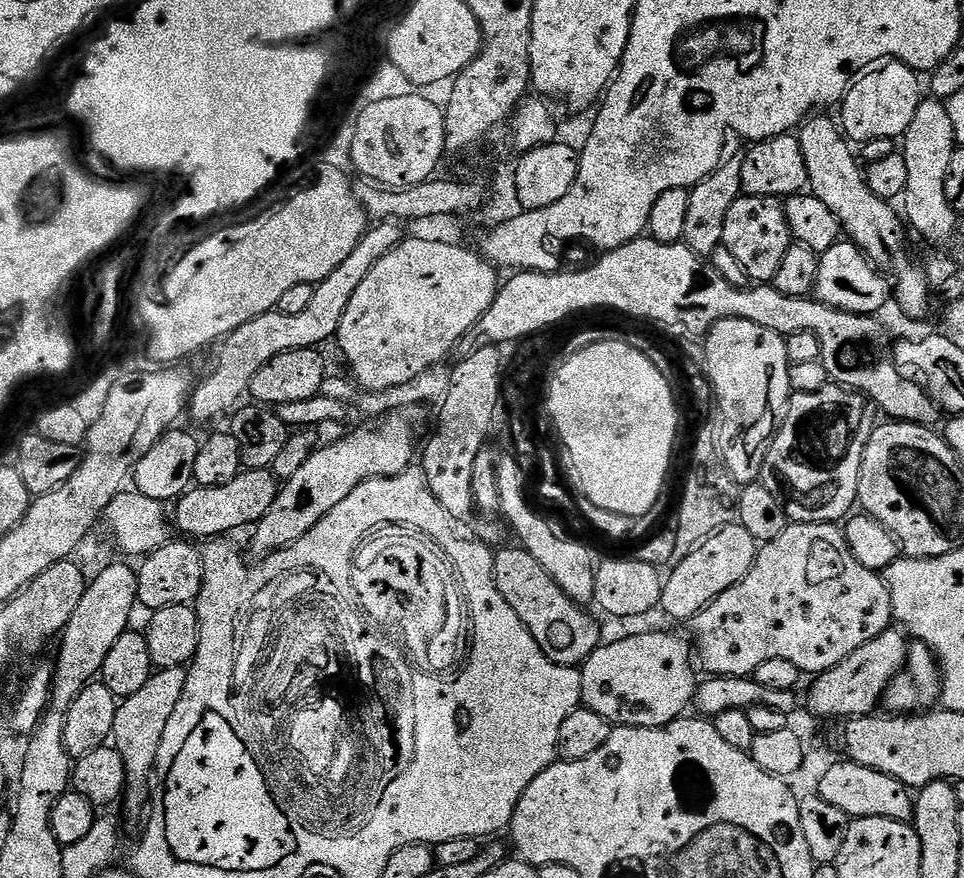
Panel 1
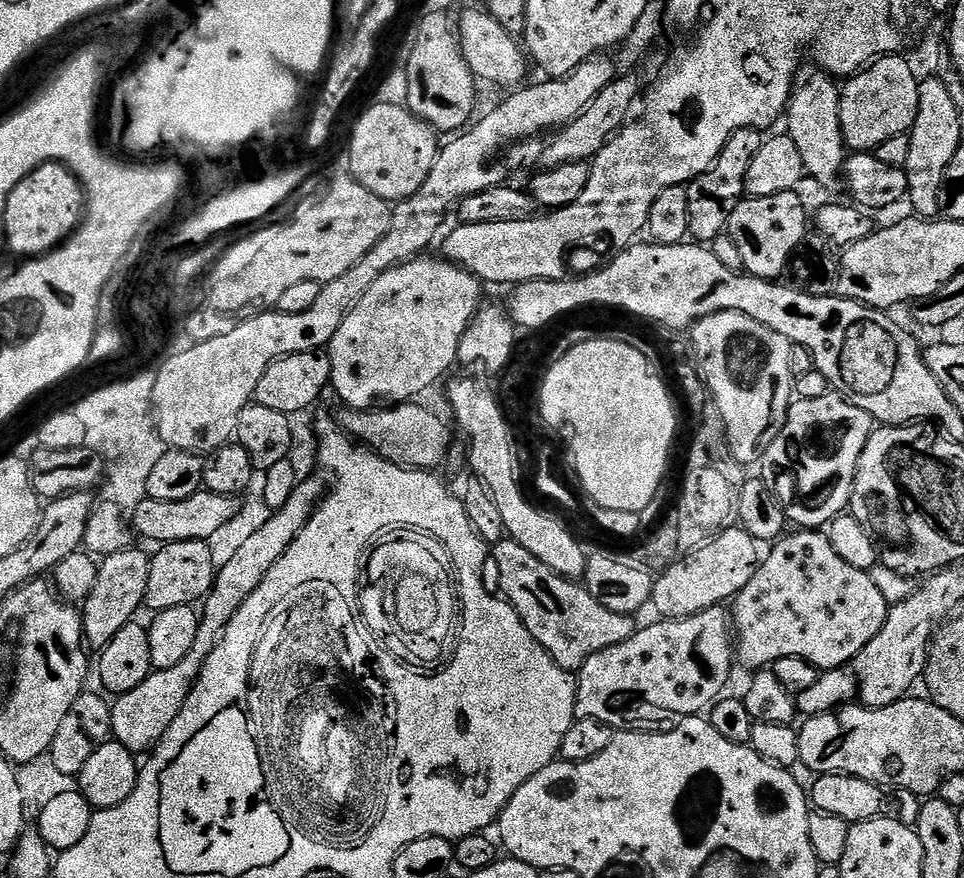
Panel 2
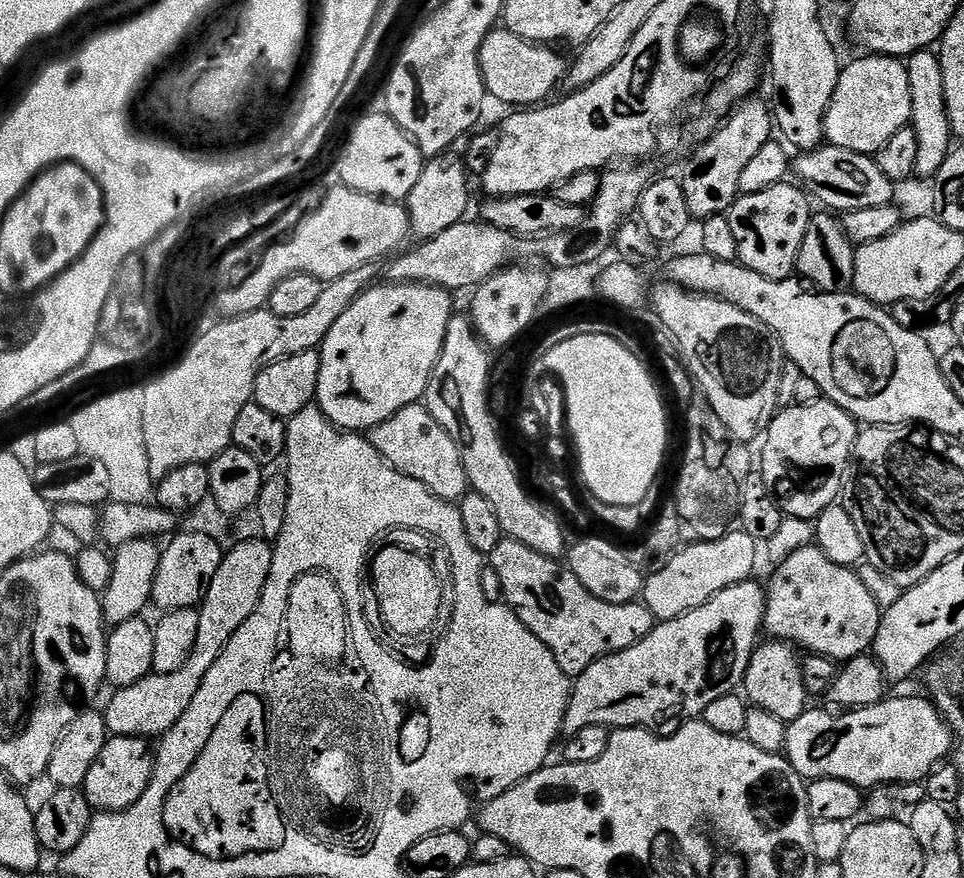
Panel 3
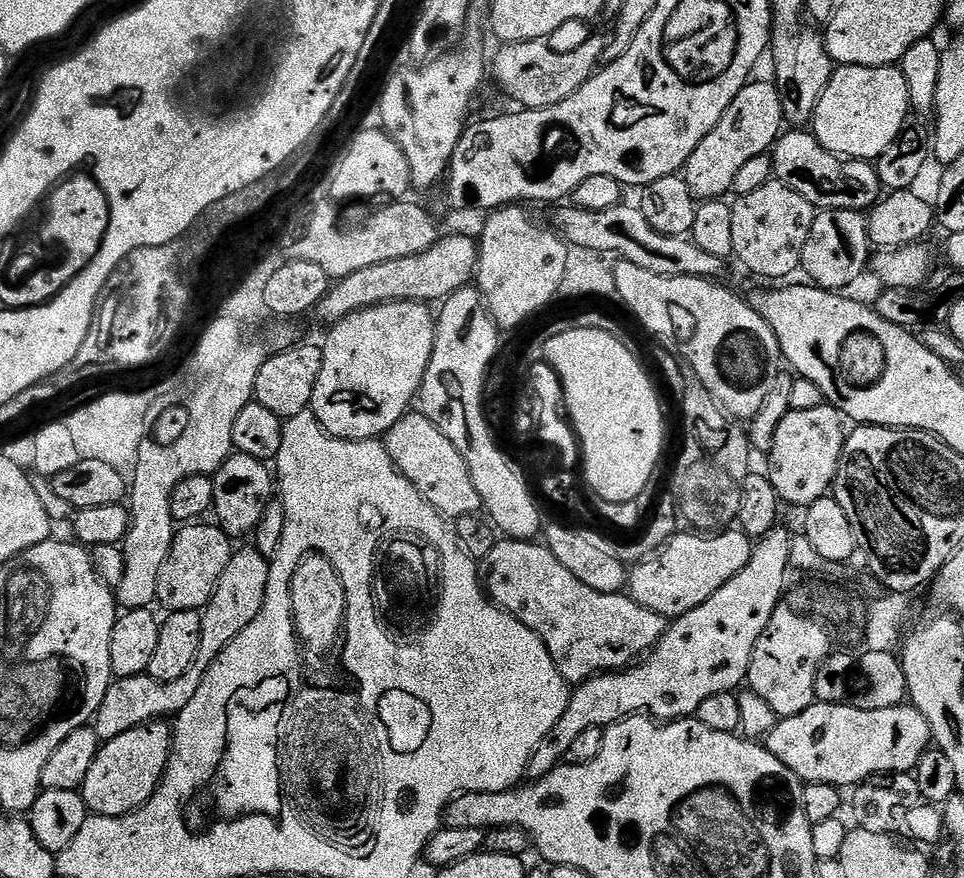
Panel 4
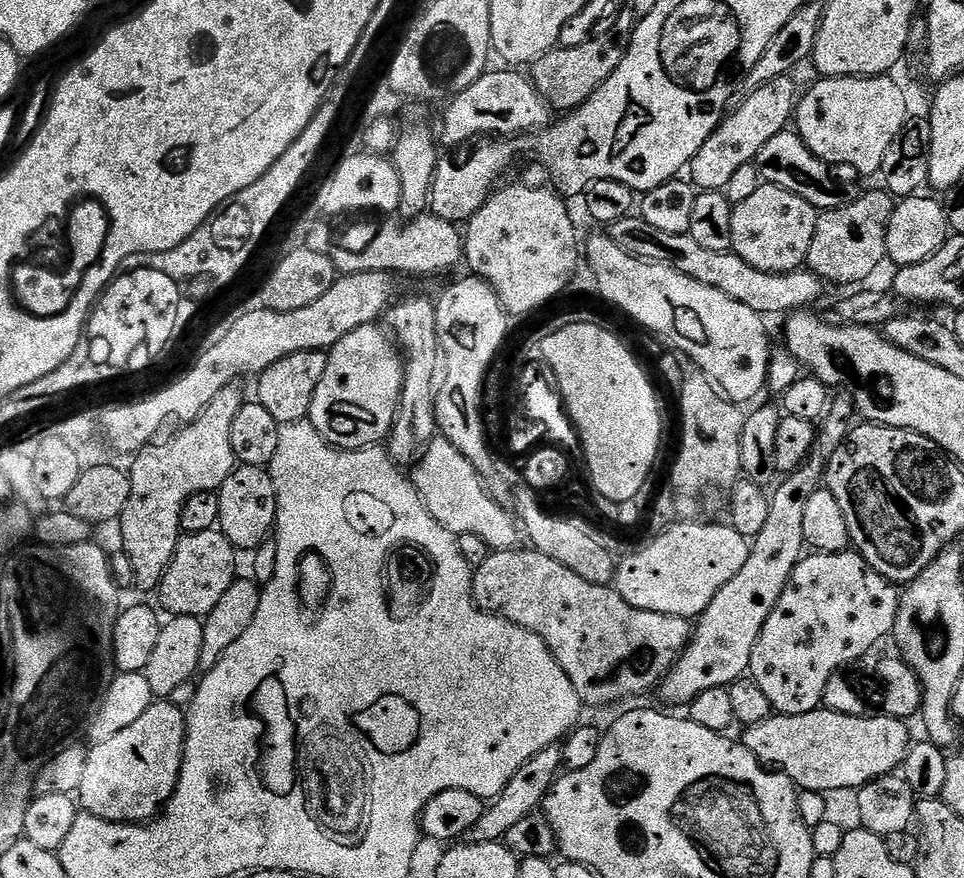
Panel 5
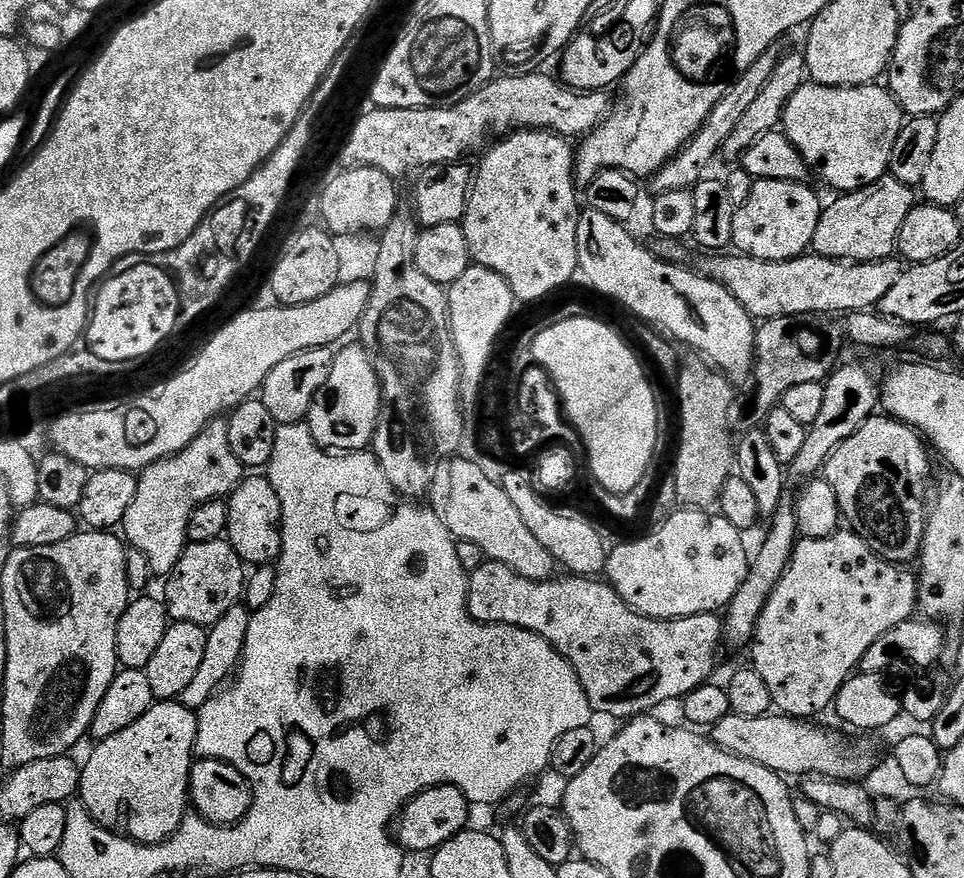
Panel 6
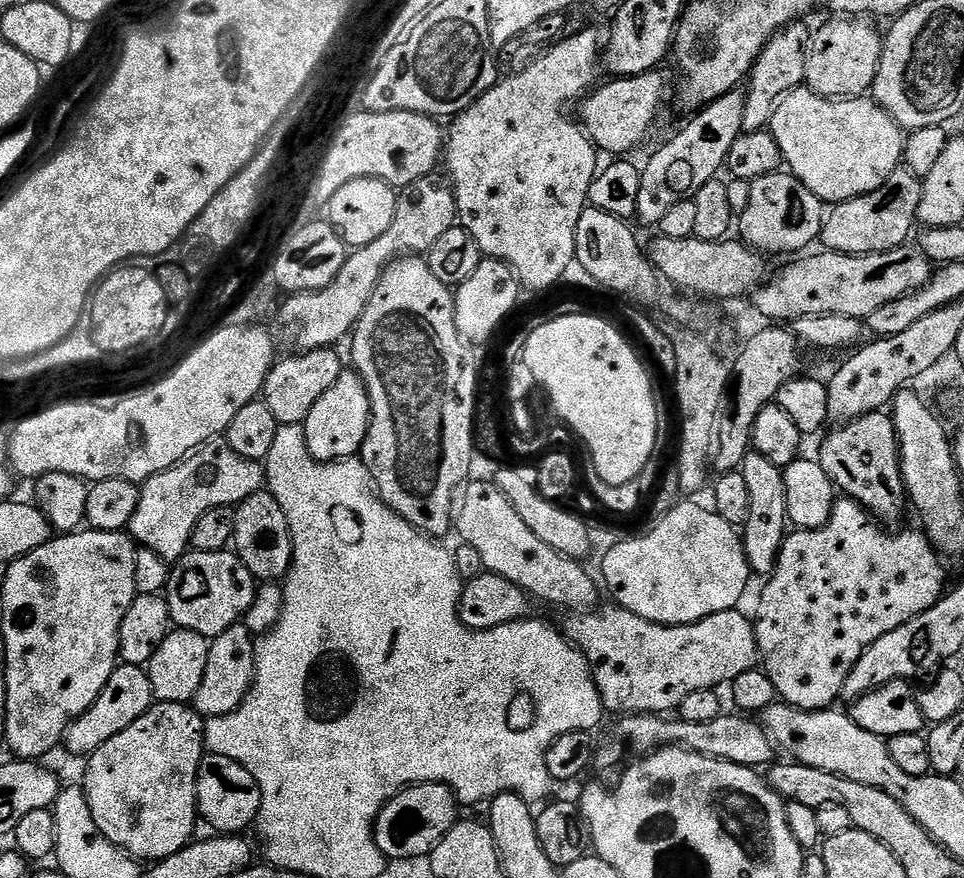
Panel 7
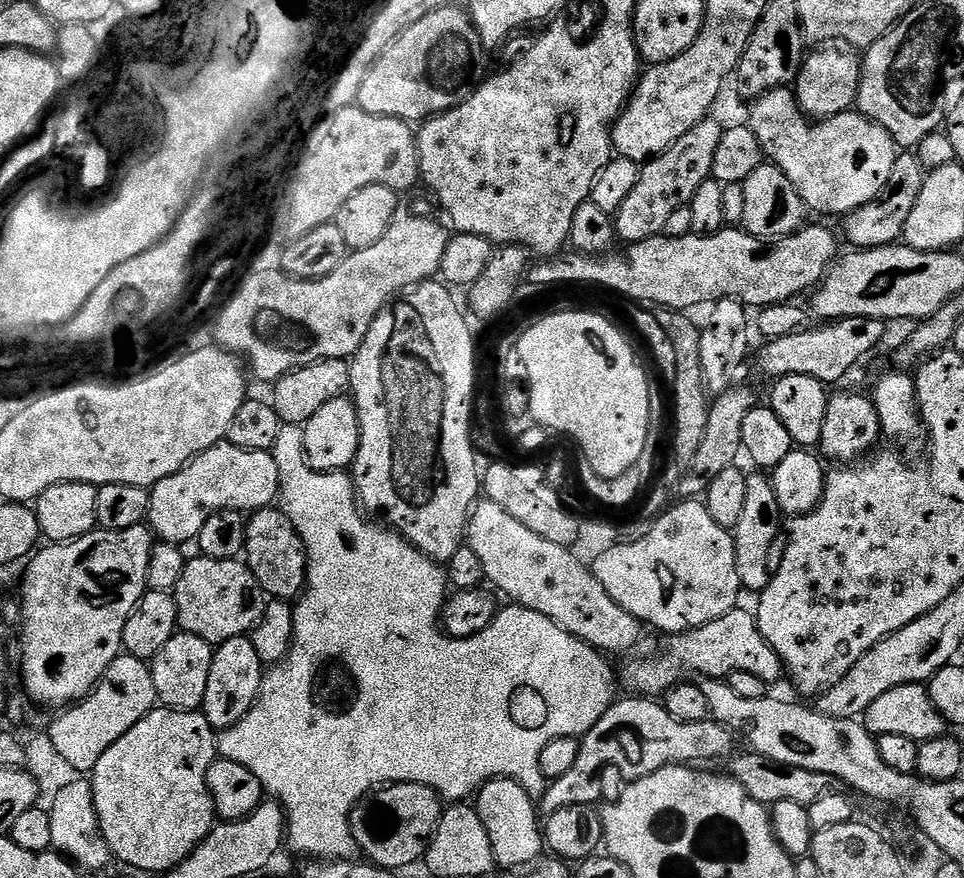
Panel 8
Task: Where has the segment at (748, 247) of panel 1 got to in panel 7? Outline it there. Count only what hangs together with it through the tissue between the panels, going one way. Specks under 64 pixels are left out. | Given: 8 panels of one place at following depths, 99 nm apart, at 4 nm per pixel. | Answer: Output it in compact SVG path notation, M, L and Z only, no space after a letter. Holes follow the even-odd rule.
M781 170L779 172L771 172L765 176L760 176L758 179L751 181L752 189L750 190L750 203L746 205L746 210L739 213L738 216L738 233L739 239L747 244L749 248L755 248L761 254L769 254L768 252L796 252L792 254L800 254L813 243L814 245L820 239L820 228L824 225L824 217L826 215L826 205L824 201L817 198L814 194L810 194L810 190L806 190L806 186L802 182L798 182L796 177L789 174L787 171Z

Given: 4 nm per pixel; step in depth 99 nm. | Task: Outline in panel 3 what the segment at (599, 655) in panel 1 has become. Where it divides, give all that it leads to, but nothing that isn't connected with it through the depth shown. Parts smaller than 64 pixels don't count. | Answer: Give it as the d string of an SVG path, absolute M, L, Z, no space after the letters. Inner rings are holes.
M755 579L744 580L722 590L710 598L710 602L690 610L685 616L659 621L642 642L590 665L582 675L575 677L563 735L573 736L586 726L606 726L609 730L646 728L657 734L671 734L681 724L703 717L710 702L736 692L743 685L750 658L758 647L764 627L766 588L763 583L756 583Z

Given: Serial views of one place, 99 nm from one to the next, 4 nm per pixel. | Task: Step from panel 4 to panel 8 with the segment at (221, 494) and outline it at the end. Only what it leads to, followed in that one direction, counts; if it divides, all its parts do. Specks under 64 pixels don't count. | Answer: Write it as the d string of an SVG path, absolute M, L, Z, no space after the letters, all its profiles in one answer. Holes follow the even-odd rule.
M279 507L264 508L261 512L253 512L247 517L246 542L244 543L243 559L246 561L249 570L254 574L254 578L260 584L265 597L273 600L295 601L304 590L304 585L308 582L308 555L304 553L304 543L302 538L294 530L294 526L289 522Z

